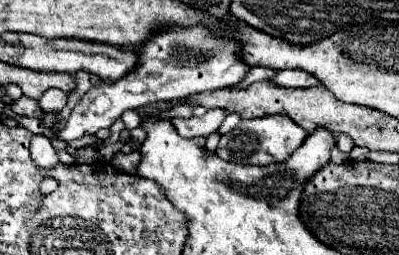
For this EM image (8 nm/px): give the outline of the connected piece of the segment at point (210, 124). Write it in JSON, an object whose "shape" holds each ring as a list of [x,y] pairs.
{"shape":[[[214,108],[214,110],[208,110],[200,118],[196,118],[196,116],[192,116],[192,118],[172,118],[172,124],[176,126],[180,136],[194,138],[194,136],[208,136],[208,134],[216,132],[224,118],[226,118],[224,108]]]}

